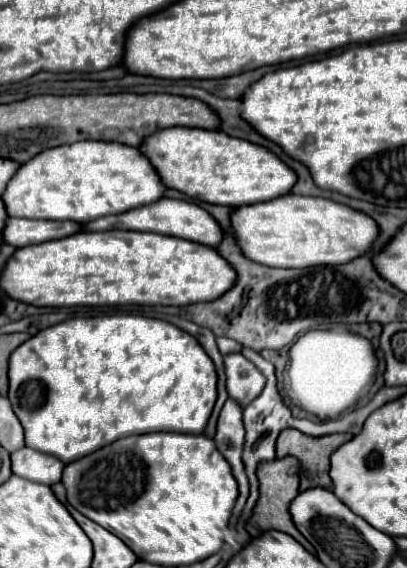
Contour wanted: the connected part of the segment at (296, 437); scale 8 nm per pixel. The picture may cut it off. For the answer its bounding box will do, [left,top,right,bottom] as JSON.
[277,428,351,490]

